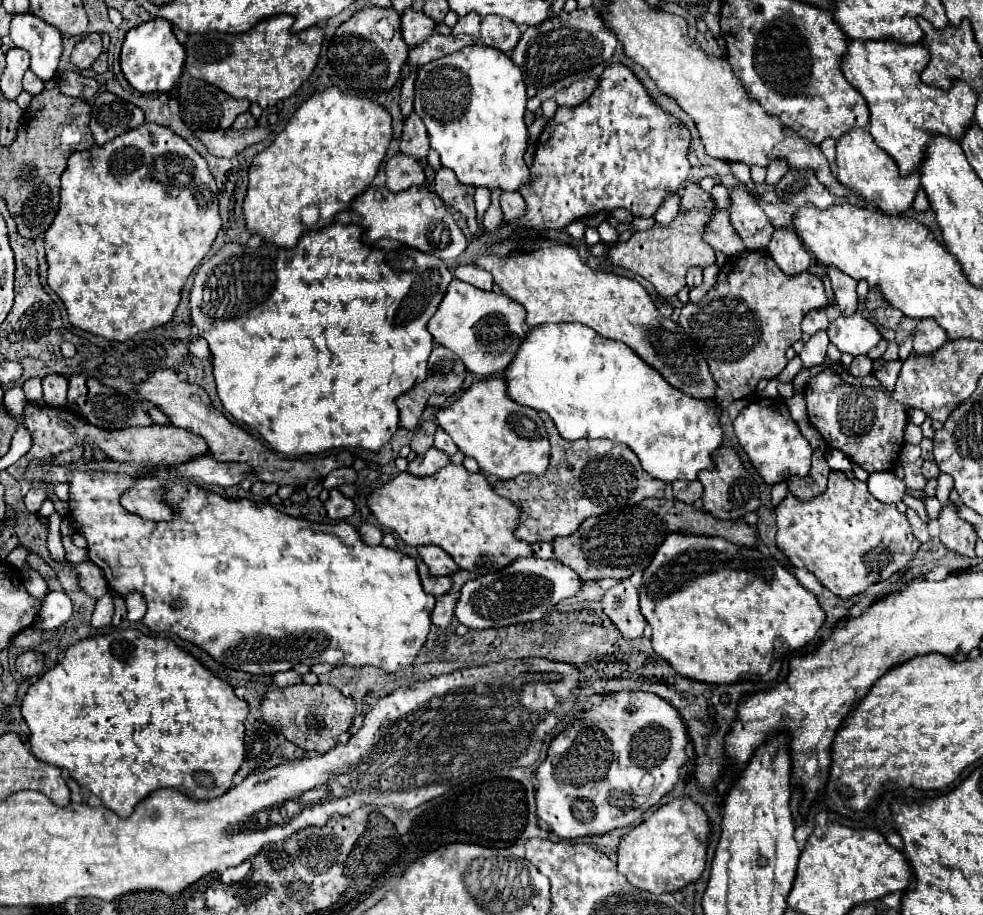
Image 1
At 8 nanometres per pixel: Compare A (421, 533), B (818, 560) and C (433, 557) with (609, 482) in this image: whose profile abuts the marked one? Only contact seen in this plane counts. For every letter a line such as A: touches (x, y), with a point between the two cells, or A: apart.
A: touches (519, 510)
B: apart
C: apart

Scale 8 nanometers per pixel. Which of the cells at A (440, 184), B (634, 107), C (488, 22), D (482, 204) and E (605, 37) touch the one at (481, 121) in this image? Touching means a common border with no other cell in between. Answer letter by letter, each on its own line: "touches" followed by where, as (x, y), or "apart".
A: touches (456, 177)
B: touches (530, 180)
C: touches (495, 47)
D: touches (484, 186)
E: touches (519, 68)

